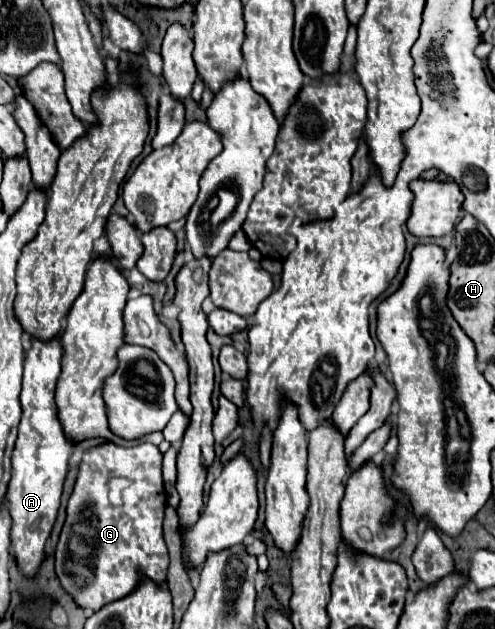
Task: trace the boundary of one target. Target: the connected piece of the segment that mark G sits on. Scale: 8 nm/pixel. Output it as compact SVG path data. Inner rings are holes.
M113 442L101 444L83 456L75 490L67 504L67 520L63 524L59 544L55 550L55 572L63 590L73 598L79 608L97 612L113 600L129 596L141 582L143 576L155 584L163 584L169 568L169 552L163 540L163 518L165 518L165 486L161 478L161 452L153 444L139 444L131 448L117 446ZM123 476L131 480L131 500L123 506L111 506L109 502L109 478Z

